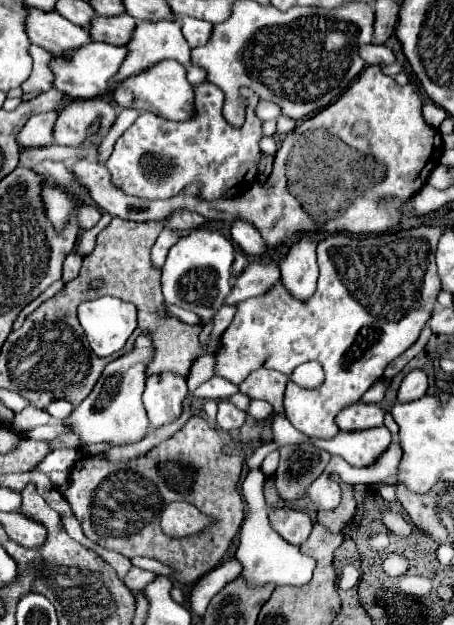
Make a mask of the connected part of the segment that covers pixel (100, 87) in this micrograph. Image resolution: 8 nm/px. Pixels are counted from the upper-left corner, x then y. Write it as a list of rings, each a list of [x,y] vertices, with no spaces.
[[[88,42],[80,48],[68,50],[64,56],[56,56],[50,62],[50,68],[54,70],[54,88],[72,100],[100,98],[108,92],[110,80],[120,70],[124,54],[126,54],[124,46],[112,46],[104,42]]]

